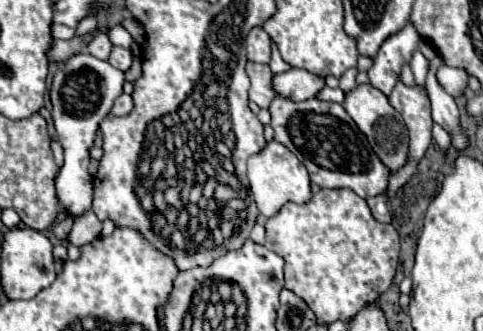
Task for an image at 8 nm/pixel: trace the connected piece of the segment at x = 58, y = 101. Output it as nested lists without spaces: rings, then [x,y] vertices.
[[[76,53],[60,63],[50,87],[52,119],[58,141],[64,147],[64,165],[56,177],[56,195],[66,213],[78,217],[92,207],[92,177],[88,173],[90,147],[94,145],[100,123],[110,113],[112,103],[122,95],[124,73],[114,69],[108,61],[90,61],[90,53]]]

